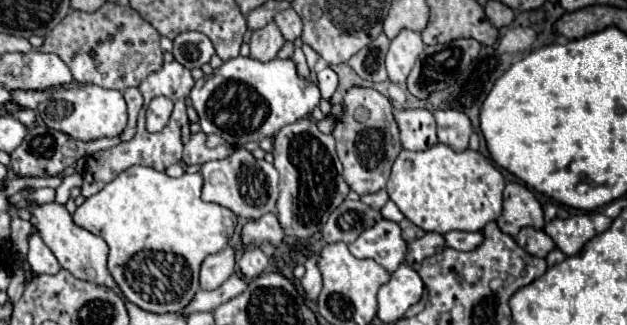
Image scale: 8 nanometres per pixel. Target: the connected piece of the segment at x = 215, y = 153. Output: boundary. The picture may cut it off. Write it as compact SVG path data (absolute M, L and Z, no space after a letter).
M198 131L198 133L192 133L188 143L184 143L182 163L184 165L202 165L202 163L212 161L212 159L224 159L226 155L230 155L230 151L232 151L230 145L220 145L220 147L208 149L206 135L202 131Z

